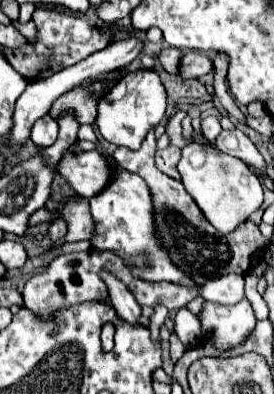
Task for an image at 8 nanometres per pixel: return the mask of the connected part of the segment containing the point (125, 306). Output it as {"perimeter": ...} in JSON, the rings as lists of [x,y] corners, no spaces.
{"perimeter":[[[101,270],[99,276],[103,276],[103,282],[107,286],[107,292],[109,292],[113,308],[121,314],[121,318],[125,322],[137,324],[137,318],[141,316],[141,310],[139,310],[139,304],[137,304],[135,296],[131,294],[131,290],[113,272]]]}

